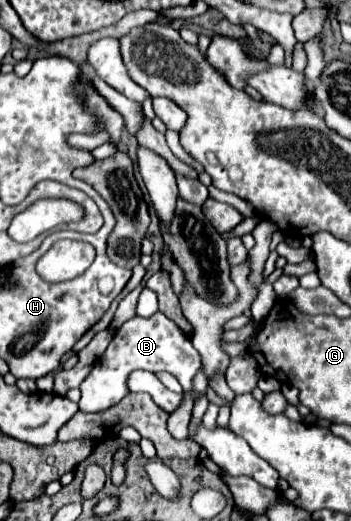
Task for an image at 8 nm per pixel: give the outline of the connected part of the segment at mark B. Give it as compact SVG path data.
M155 313L153 317L133 317L125 321L113 335L109 347L101 357L95 359L91 373L81 383L81 399L79 409L87 413L105 411L119 403L127 393L127 379L133 371L143 369L151 373L167 371L181 383L185 393L193 393L193 377L201 369L201 355L191 345L191 339L163 313Z

